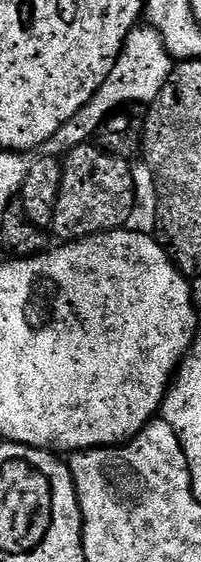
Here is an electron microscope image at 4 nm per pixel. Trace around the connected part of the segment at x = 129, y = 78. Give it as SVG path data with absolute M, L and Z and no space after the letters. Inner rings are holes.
M149 27L134 28L122 44L122 51L114 60L114 66L105 84L98 88L92 99L88 99L88 103L84 103L84 107L80 107L80 111L76 111L76 115L72 115L68 123L64 123L64 127L60 127L60 131L56 131L56 135L52 135L52 139L43 143L41 156L61 158L76 147L89 142L97 134L102 122L115 111L126 107L129 101L134 105L143 104L142 106L153 101L160 82L167 81L171 72L172 58L166 52L158 34ZM74 129L78 129L78 137L74 137Z

